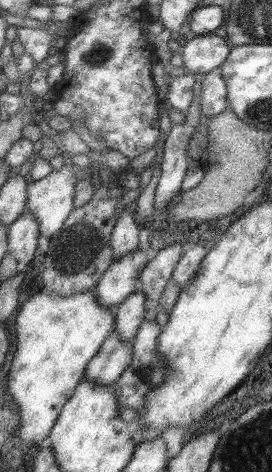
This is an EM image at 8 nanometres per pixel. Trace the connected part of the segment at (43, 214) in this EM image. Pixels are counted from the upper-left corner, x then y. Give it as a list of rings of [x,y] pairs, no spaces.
[[[63,166],[41,180],[26,186],[26,208],[35,216],[39,235],[50,237],[73,210],[73,192],[77,180],[70,168]]]

